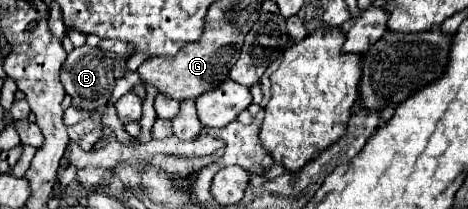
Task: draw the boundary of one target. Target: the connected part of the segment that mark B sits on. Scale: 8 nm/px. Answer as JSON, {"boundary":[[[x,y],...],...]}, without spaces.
{"boundary":[[[89,45],[75,47],[71,53],[67,53],[67,61],[63,63],[61,83],[75,107],[83,111],[97,111],[109,103],[115,87],[113,59],[107,53],[103,53],[99,47],[89,47]]]}

